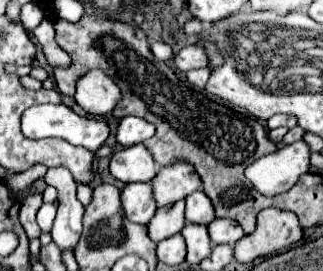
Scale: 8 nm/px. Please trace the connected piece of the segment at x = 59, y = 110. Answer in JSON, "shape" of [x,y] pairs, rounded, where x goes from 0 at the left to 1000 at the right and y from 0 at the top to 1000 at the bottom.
{"shape":[[[105,387],[68,424],[68,491],[87,513],[173,506],[285,565],[328,520],[334,461],[223,417],[204,387]]]}

